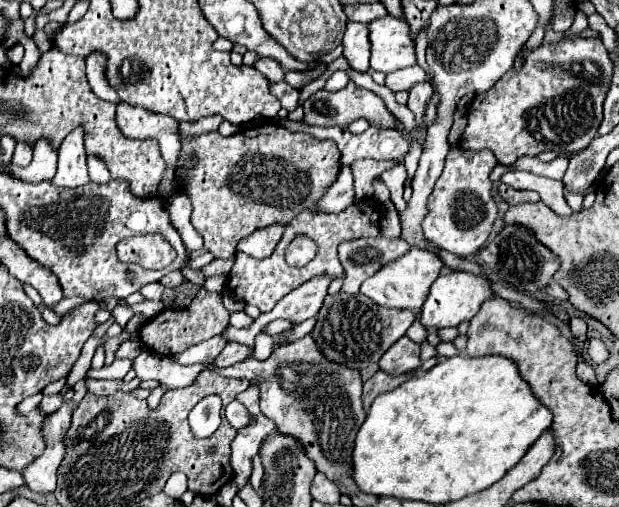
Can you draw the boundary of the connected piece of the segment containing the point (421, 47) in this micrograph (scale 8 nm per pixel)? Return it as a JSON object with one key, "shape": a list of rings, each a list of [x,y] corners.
{"shape":[[[425,26],[416,36],[416,56],[417,56],[417,64],[420,66],[424,66],[424,70],[428,70],[428,64],[426,64],[426,49],[428,46],[427,40],[427,28]]]}

